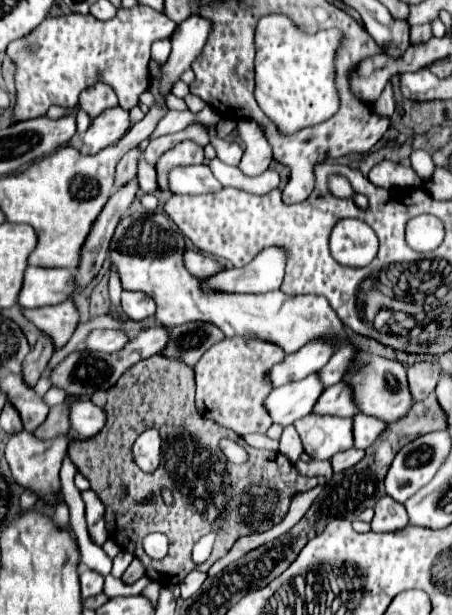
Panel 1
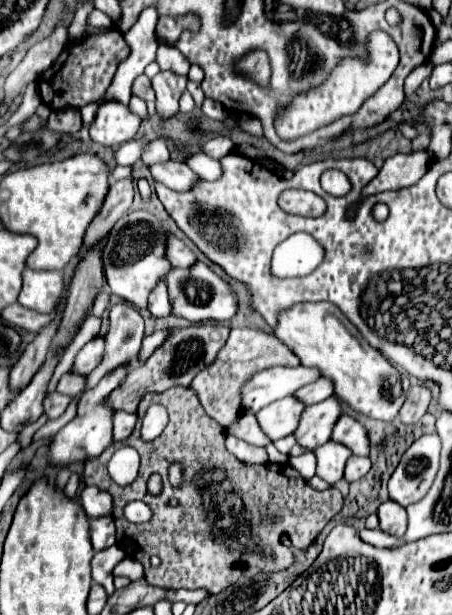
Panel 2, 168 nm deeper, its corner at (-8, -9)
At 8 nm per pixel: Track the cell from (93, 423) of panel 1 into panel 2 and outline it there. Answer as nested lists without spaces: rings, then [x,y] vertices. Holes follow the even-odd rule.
[[[119,410],[113,418],[113,440],[127,440],[135,428],[137,416]]]

